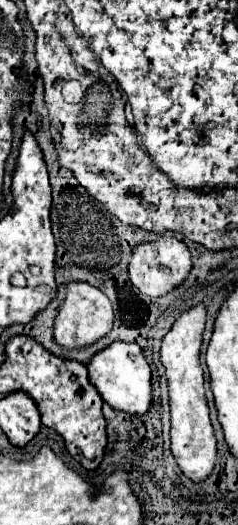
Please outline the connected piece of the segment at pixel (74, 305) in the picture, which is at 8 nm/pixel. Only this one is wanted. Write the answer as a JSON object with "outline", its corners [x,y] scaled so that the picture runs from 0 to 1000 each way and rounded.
{"outline":[[[286,539],[269,581],[252,585],[252,592],[235,600],[227,646],[235,646],[244,657],[261,657],[286,669],[345,665],[361,657],[403,653],[412,646],[445,642],[462,634],[471,611],[479,611],[471,581],[462,581],[454,566],[420,550],[403,550],[403,547],[370,543],[370,539]]]}

